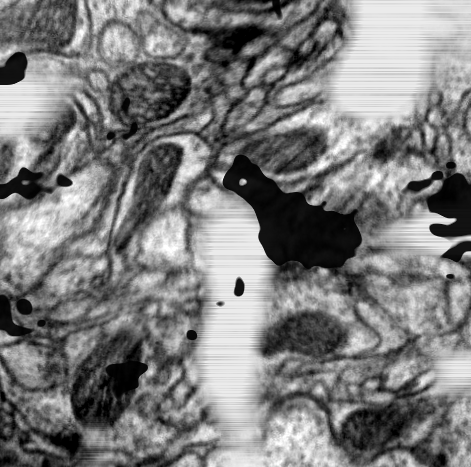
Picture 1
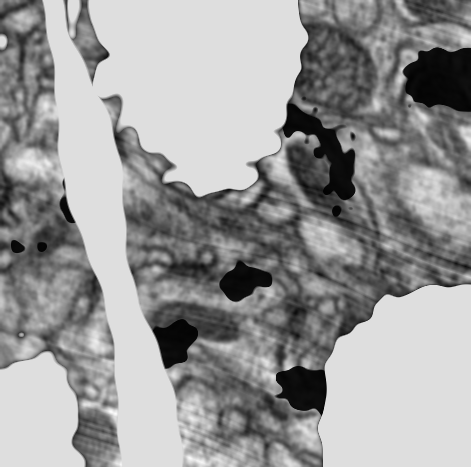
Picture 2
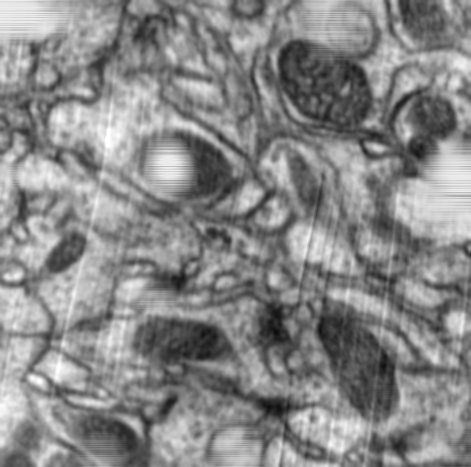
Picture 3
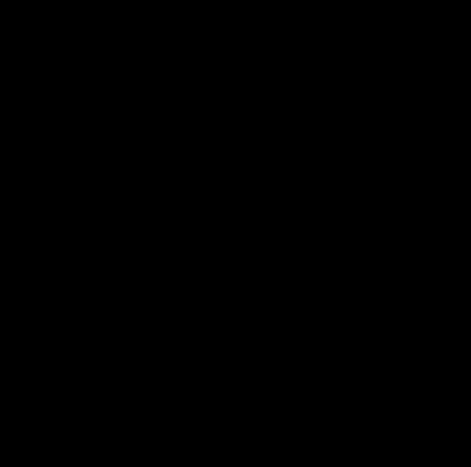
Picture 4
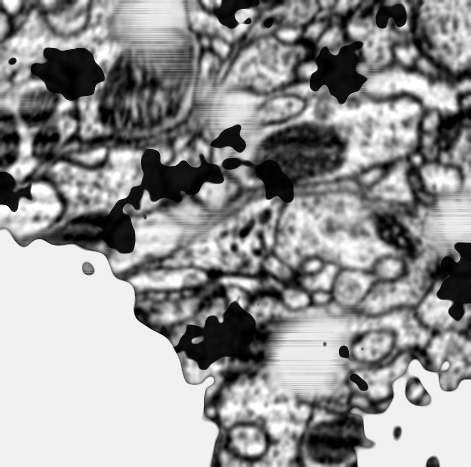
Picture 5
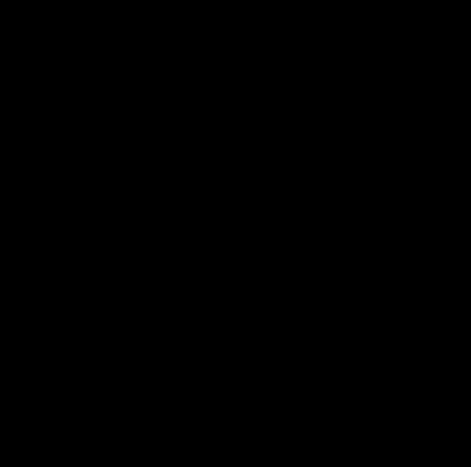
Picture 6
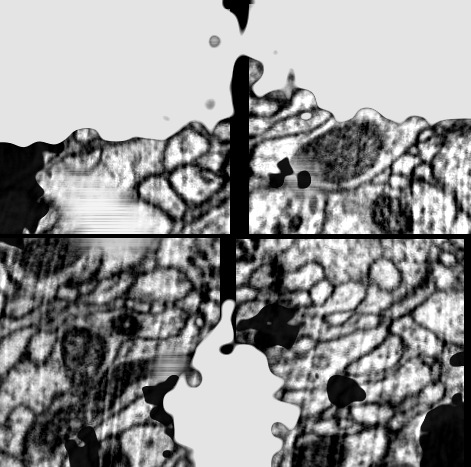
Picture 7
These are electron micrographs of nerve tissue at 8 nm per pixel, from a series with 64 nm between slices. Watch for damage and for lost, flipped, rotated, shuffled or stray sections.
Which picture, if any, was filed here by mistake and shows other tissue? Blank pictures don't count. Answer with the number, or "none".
none

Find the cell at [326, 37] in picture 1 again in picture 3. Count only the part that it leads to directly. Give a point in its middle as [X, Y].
[143, 8]

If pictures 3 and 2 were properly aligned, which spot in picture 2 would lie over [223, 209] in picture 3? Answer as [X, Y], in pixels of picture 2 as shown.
[232, 200]

